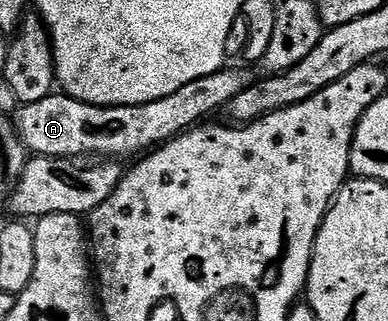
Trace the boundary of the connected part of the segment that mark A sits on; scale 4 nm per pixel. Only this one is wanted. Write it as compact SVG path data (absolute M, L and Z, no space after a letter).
M225 68L214 72L210 76L202 76L202 80L194 80L190 84L186 84L186 88L178 88L176 92L165 98L158 98L153 102L146 102L137 106L95 106L89 102L79 102L77 98L72 97L67 92L53 92L42 100L29 102L19 107L18 133L29 151L36 150L32 152L50 158L104 156L109 152L116 152L112 150L132 150L135 146L152 148L187 131L190 127L205 119L202 117L212 113L219 106L220 109L227 107L228 102L234 100L234 96L238 96L245 85L246 79L238 71Z

